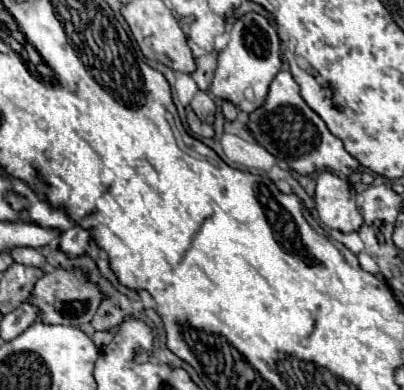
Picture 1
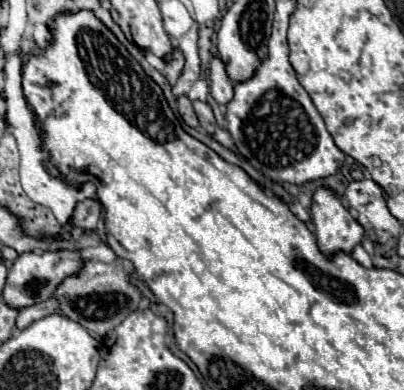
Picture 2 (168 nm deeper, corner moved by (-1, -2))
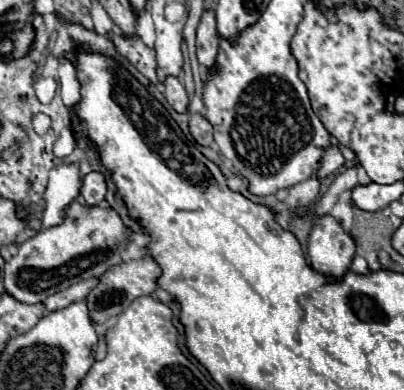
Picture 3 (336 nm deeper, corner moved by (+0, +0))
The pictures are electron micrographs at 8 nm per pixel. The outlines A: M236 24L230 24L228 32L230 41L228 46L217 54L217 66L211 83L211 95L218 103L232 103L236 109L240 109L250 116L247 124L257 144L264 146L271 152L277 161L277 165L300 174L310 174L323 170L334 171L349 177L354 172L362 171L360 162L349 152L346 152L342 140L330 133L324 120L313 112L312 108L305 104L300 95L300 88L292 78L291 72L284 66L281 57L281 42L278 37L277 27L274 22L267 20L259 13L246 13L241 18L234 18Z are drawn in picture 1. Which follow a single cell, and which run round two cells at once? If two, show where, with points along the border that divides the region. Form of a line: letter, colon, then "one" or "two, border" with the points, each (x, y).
A: two, border (284, 66), (269, 84), (264, 103), (249, 115)

